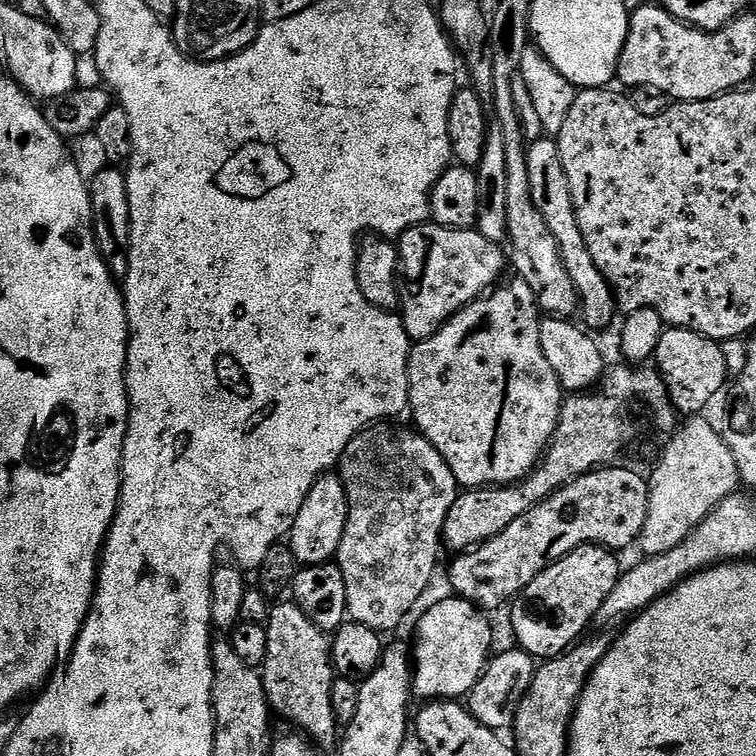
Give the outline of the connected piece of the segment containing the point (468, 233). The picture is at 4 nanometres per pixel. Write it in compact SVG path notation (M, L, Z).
M435 222L416 224L398 237L400 267L398 269L398 287L400 289L400 307L398 315L404 324L406 334L414 342L434 335L455 312L480 299L501 283L500 275L506 268L506 252L501 245L482 238L475 228L447 228Z

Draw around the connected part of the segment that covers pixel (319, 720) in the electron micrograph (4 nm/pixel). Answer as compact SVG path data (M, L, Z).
M294 602L287 603L276 604L273 608L271 605L270 614L272 610L272 617L266 620L268 633L266 634L266 654L262 665L264 697L268 701L269 709L275 715L277 712L282 719L289 720L296 727L293 729L299 730L309 741L315 742L317 740L320 744L328 744L332 740L332 735L334 735L334 740L338 732L338 725L331 704L334 669L330 655L330 640L321 628L314 626L306 618L298 605Z

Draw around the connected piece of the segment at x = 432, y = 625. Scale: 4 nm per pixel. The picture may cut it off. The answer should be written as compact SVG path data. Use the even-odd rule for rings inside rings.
M457 596L447 598L424 614L412 645L415 695L417 693L422 700L458 700L471 692L492 652L492 628L485 616L474 604Z

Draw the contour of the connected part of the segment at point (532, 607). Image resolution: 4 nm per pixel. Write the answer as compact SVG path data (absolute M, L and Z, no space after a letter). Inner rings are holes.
M584 544L554 561L511 601L512 632L520 643L517 645L533 658L551 658L567 652L589 631L588 624L590 628L598 606L606 602L620 574L615 551L598 544Z

